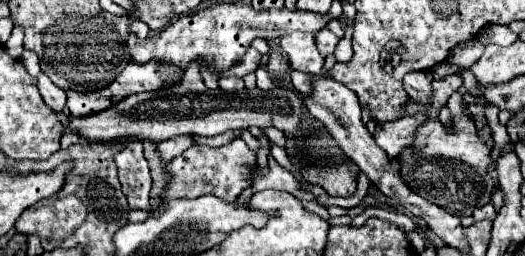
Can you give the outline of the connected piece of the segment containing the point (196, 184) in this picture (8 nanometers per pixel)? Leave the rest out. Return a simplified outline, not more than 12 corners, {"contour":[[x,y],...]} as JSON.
{"contour":[[241,138],[193,144],[165,166],[163,200],[251,186],[255,152]]}

